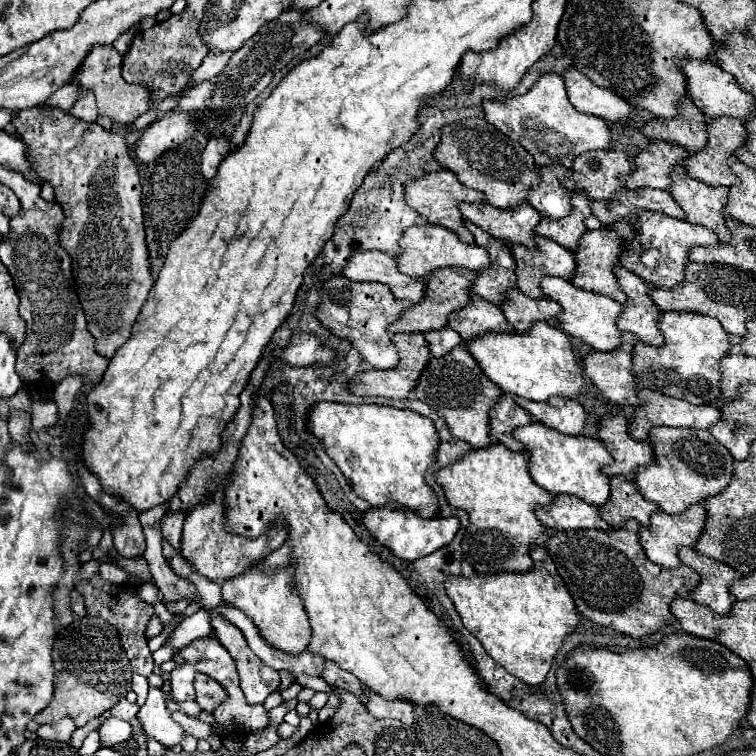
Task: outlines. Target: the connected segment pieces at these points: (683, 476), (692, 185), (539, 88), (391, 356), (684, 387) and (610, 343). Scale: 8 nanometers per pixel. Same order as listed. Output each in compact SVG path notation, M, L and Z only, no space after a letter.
M655 427L649 429L649 441L655 455L655 465L641 465L635 471L639 493L659 505L665 513L681 513L689 505L721 493L733 477L733 457L709 433L689 427Z
M673 167L671 171L671 197L685 211L685 221L693 225L703 225L719 237L721 243L729 241L729 231L725 227L723 205L727 203L727 187L711 187L687 175L683 167Z
M547 73L537 79L537 83L519 97L505 99L483 99L481 101L485 119L495 125L509 139L521 143L537 165L565 165L571 169L575 153L585 153L593 149L609 149L611 133L603 119L595 115L579 113L567 99L565 83L561 75Z
M335 275L319 287L321 301L315 309L319 323L335 337L349 341L359 355L375 369L393 369L399 363L395 345L389 341L387 325L401 317L405 305L397 301L383 283L355 283L347 277Z
M661 311L657 327L665 337L663 345L653 347L643 341L635 343L631 373L635 373L637 383L651 391L679 397L695 405L717 403L721 397L719 359L727 355L731 347L729 335L723 331L719 321L693 311Z
M545 275L541 279L541 289L545 291L547 297L555 299L561 305L561 313L557 315L557 321L565 335L587 343L595 351L613 351L621 343L621 331L615 325L617 315L623 309L619 303L615 303L613 299L609 299L605 295L583 291L583 289L571 285L569 281L551 277L551 275Z

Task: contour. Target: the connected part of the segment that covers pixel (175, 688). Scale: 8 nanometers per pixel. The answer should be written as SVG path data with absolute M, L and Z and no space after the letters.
M185 663L183 667L175 667L171 671L171 697L175 703L195 701L193 679L195 679L195 669L189 663Z

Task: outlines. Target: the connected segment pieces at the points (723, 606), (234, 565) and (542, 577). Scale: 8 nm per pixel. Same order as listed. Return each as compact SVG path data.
M679 547L679 559L681 563L693 567L701 577L695 591L691 591L691 599L707 605L719 615L729 615L733 605L729 587L741 575L733 567L697 553L693 547Z
M229 477L223 479L219 491L215 493L213 497L213 503L209 501L207 505L201 505L201 507L193 507L185 519L185 525L183 525L183 537L181 537L181 555L195 567L195 571L207 579L213 579L215 583L223 583L227 579L233 579L241 573L245 573L247 569L259 565L269 553L277 551L285 539L287 539L287 529L285 527L279 527L277 531L275 529L269 529L263 537L257 537L257 539L247 539L247 537L239 537L239 535L231 535L231 533L225 533L223 531L223 523L225 523L225 515L223 515L223 485L229 481Z
M531 545L529 551L533 569L527 573L501 575L471 575L447 577L445 591L453 601L465 629L473 633L485 651L511 675L529 683L541 685L561 641L577 629L579 613L563 579L557 575L547 549Z

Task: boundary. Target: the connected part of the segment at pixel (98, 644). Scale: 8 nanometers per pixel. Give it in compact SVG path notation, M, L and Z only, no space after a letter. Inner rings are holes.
M81 617L57 635L53 645L53 669L55 691L51 703L39 715L35 715L35 721L39 725L71 717L77 727L83 727L85 723L103 715L115 703L125 699L127 691L131 689L131 667L119 643L119 635L113 627L109 627L107 621L97 617Z

